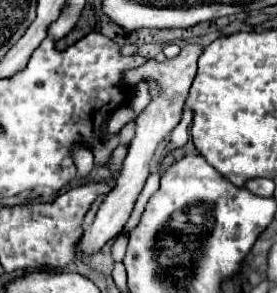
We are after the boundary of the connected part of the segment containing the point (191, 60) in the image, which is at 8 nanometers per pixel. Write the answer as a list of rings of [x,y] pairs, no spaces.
[[[187,43],[181,49],[181,53],[177,57],[173,57],[173,59],[167,59],[163,63],[157,63],[155,59],[151,59],[145,65],[123,73],[123,79],[121,79],[123,85],[135,85],[135,81],[143,81],[143,79],[157,81],[159,96],[150,101],[137,117],[137,121],[135,121],[135,137],[129,143],[129,153],[127,153],[127,157],[123,161],[123,171],[117,177],[117,185],[103,199],[103,203],[99,205],[91,227],[85,229],[81,239],[75,243],[75,259],[77,261],[79,259],[87,259],[87,257],[99,253],[101,247],[109,239],[119,235],[121,229],[125,227],[125,223],[127,223],[127,219],[129,219],[129,215],[131,215],[131,211],[135,207],[135,201],[137,201],[137,197],[139,197],[139,193],[141,193],[141,189],[143,189],[143,185],[145,185],[145,181],[149,177],[149,163],[151,163],[151,157],[153,157],[157,145],[167,141],[169,133],[173,131],[173,127],[181,121],[181,113],[183,113],[185,101],[187,101],[187,93],[191,89],[193,77],[197,73],[197,59],[201,57],[201,53],[203,53],[203,45]]]

